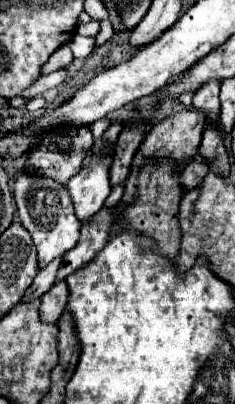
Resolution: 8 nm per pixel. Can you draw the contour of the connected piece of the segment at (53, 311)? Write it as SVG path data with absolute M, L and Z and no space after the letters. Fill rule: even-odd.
M55 283L51 287L51 291L41 297L41 309L43 309L41 321L45 321L45 323L57 323L61 313L63 313L63 309L65 309L67 295L69 295L67 285L65 283L59 283L59 285Z

